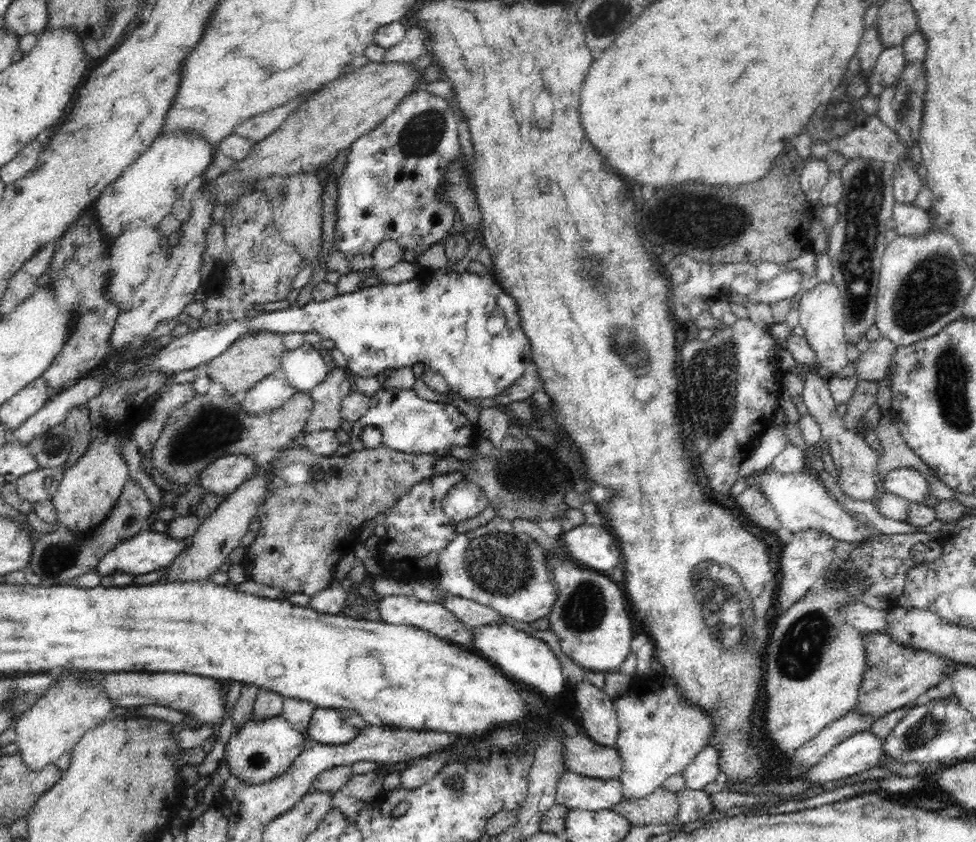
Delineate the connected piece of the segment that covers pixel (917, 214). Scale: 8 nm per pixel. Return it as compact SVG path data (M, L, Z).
M896 203L892 219L895 223L894 230L902 236L920 237L933 230L928 212L913 205Z

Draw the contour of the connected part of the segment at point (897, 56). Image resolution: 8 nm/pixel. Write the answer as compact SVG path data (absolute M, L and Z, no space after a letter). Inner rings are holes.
M902 46L885 48L880 53L870 78L884 87L896 84L906 63Z

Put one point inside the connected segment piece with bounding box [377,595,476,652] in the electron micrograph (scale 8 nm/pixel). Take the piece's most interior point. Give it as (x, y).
(399, 609)

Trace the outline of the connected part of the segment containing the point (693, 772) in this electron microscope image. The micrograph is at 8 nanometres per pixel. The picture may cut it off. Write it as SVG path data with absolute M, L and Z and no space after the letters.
M706 745L683 770L686 789L702 790L714 780L721 778L720 750L716 745Z

